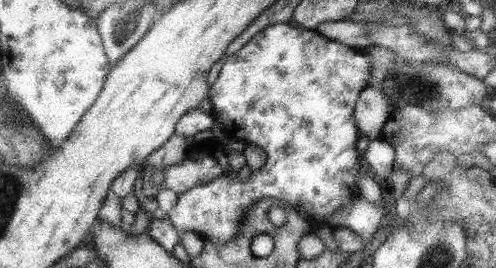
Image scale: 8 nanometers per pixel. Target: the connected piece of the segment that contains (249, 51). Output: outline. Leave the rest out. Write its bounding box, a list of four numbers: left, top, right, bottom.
[166,22,370,245]

